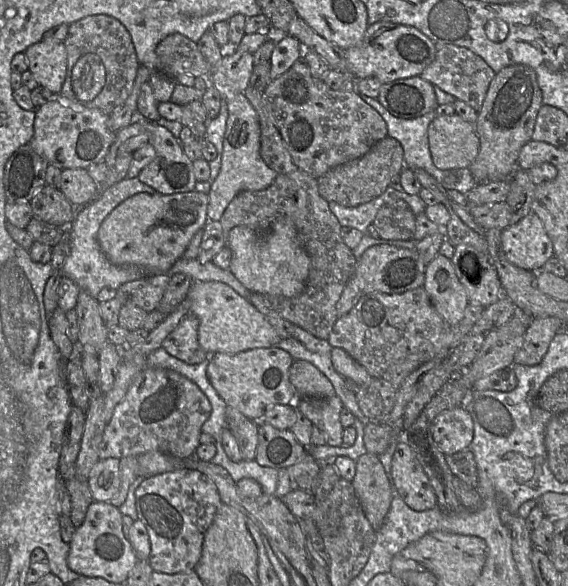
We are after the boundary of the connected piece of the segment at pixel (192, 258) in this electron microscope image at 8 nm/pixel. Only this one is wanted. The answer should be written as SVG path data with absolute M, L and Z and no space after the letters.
M203 228L196 232L183 257L178 259L166 274L170 277L176 273L186 274L193 280L193 284L208 281L222 282L248 300L251 291L229 269L217 267L212 261L201 263L198 260L202 236Z

